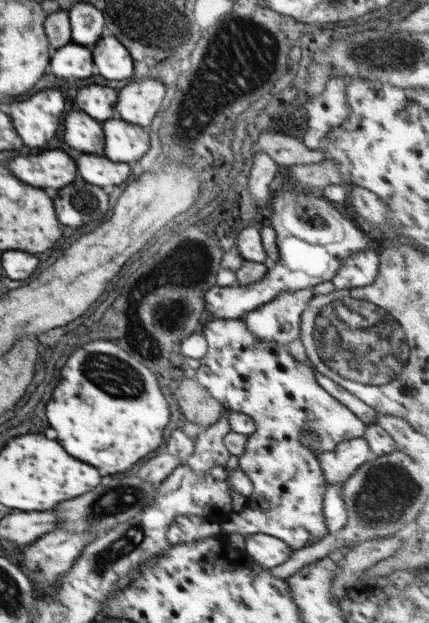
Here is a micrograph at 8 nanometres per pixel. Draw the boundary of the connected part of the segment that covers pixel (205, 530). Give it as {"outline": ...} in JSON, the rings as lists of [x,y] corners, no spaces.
{"outline":[[[200,515],[175,517],[166,531],[166,538],[171,544],[186,544],[199,541],[201,537],[220,536],[214,522]]]}

